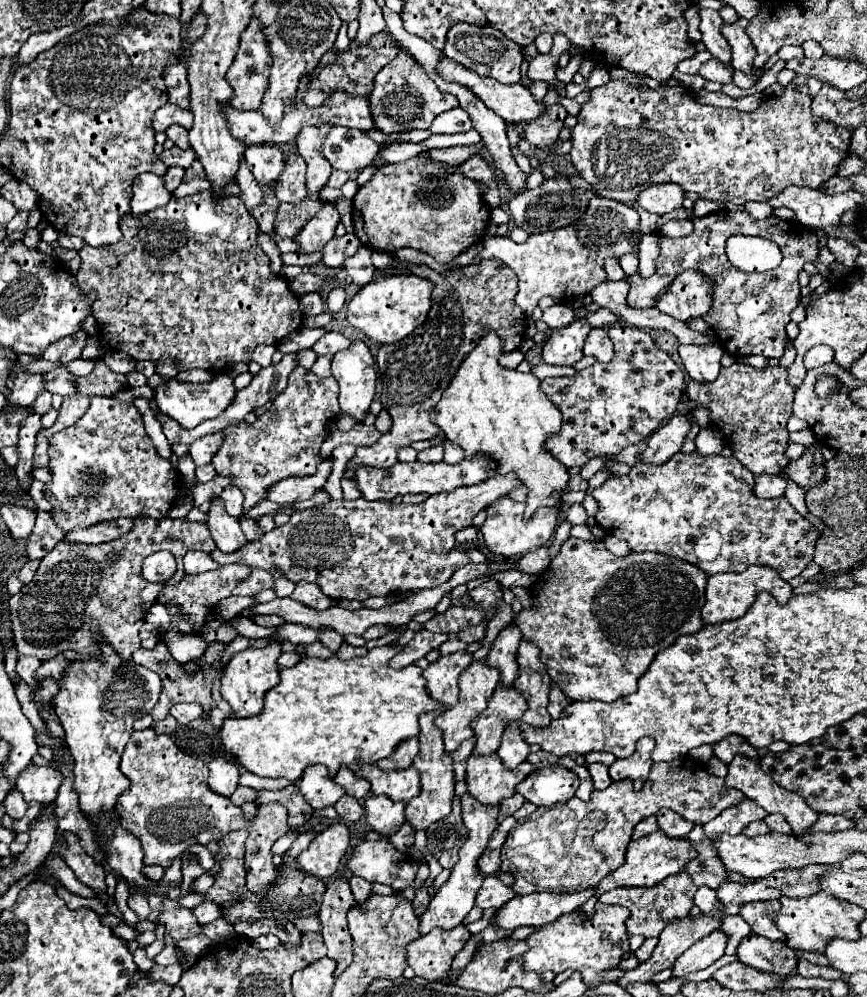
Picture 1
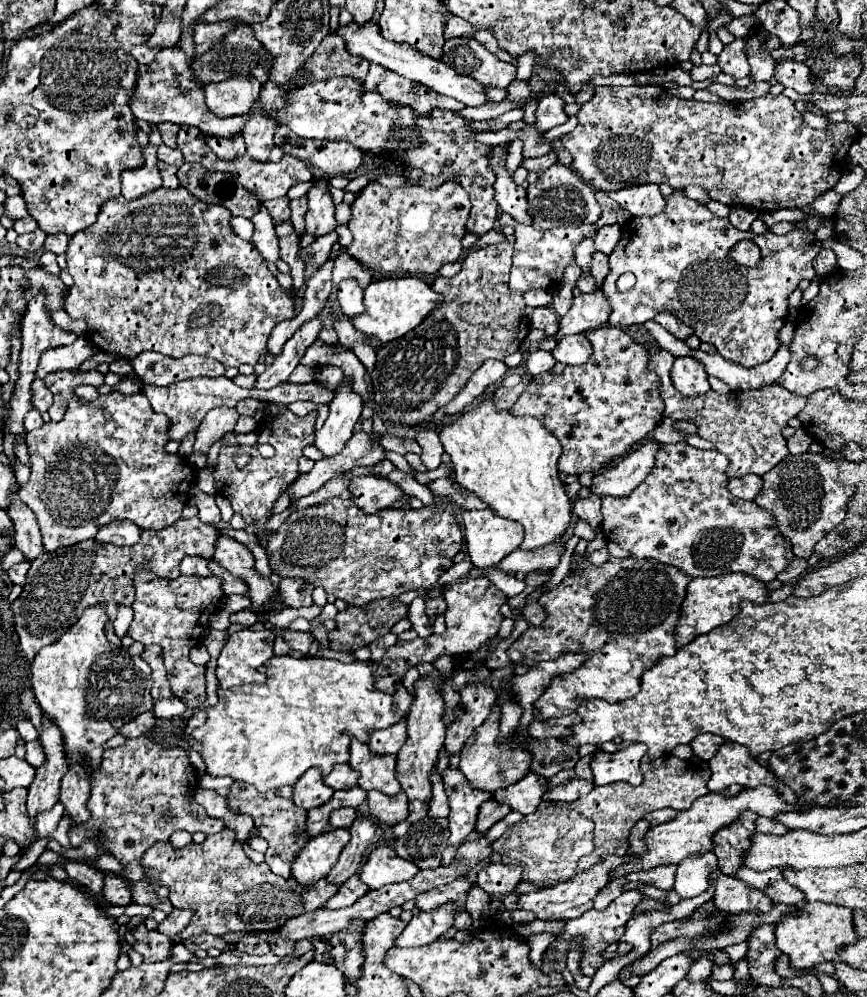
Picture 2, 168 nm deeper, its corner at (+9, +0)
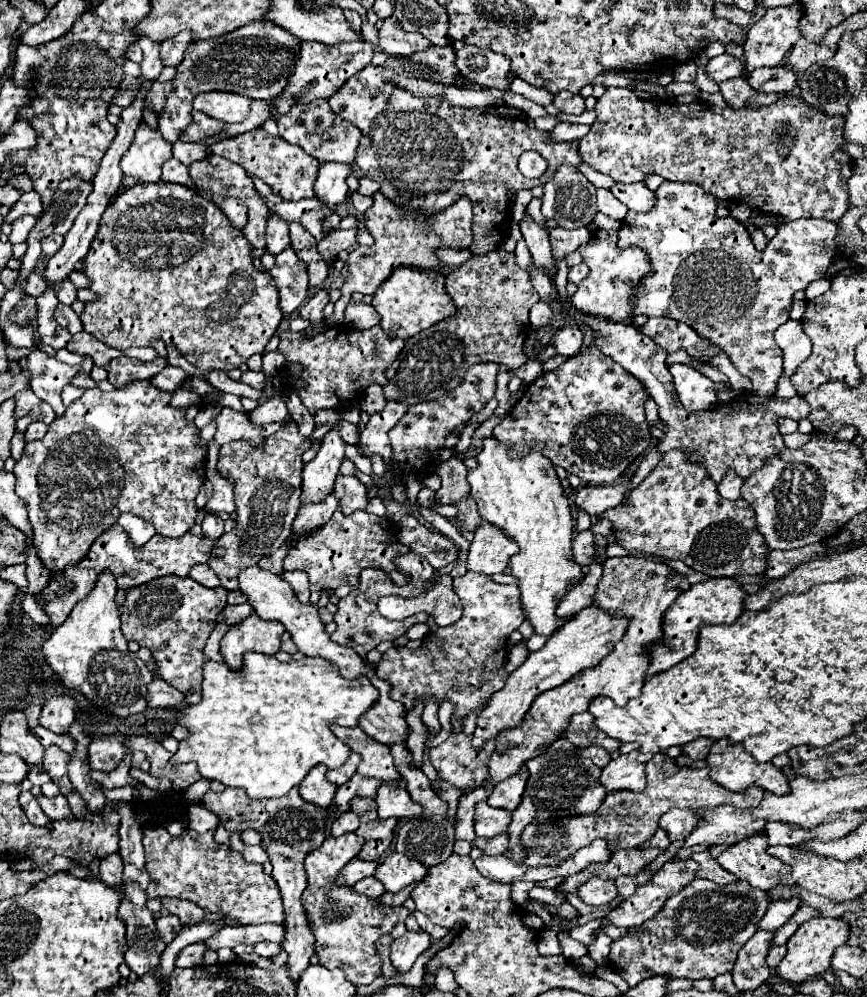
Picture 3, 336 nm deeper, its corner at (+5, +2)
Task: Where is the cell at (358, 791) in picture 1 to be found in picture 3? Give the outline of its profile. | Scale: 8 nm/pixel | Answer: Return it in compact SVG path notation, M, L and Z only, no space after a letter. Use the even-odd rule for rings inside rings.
M352 753L352 755L348 757L348 761L346 761L342 767L332 769L332 771L328 771L328 773L326 773L328 781L332 781L334 785L344 785L344 783L346 783L346 781L356 773L358 763L360 763L360 755Z

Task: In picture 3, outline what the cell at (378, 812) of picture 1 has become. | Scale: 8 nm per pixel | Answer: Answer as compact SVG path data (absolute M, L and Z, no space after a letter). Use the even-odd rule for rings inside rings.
M400 779L396 783L382 783L376 795L378 803L378 817L414 817L422 813L422 807L410 799L410 793L406 789L406 781Z

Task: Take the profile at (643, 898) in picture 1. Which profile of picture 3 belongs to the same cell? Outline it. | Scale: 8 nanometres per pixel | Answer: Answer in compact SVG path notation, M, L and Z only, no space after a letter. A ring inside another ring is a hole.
M592 877L588 883L580 885L580 891L576 893L586 905L606 905L616 897L616 885L612 879L600 879Z

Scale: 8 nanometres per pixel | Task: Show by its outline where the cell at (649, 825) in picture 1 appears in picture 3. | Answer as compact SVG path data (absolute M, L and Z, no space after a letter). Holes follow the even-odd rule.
M658 829L654 835L652 835L652 839L648 839L644 845L640 845L640 849L648 849L648 847L658 847L658 849L666 849L670 845L670 839L668 839L668 835L666 835L666 831L664 829Z

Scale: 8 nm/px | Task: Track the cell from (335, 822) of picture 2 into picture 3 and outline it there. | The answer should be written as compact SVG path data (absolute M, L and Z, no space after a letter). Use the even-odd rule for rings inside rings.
M346 811L346 813L342 813L342 815L334 821L334 825L332 825L332 835L334 835L334 837L340 837L340 835L344 835L344 833L352 833L352 831L358 829L358 825L360 825L360 817L358 817L356 813L352 813L352 811Z

